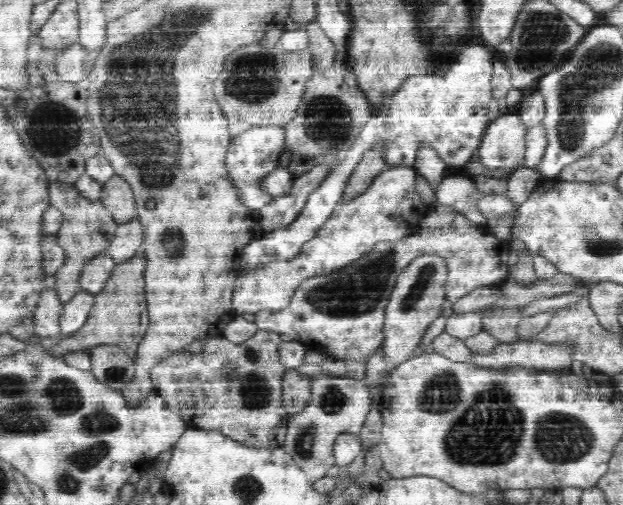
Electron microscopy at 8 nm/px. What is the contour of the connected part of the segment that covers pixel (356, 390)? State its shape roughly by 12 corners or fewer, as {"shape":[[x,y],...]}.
{"shape":[[314,376],[283,448],[310,483],[335,465],[334,439],[360,438],[364,380]]}

